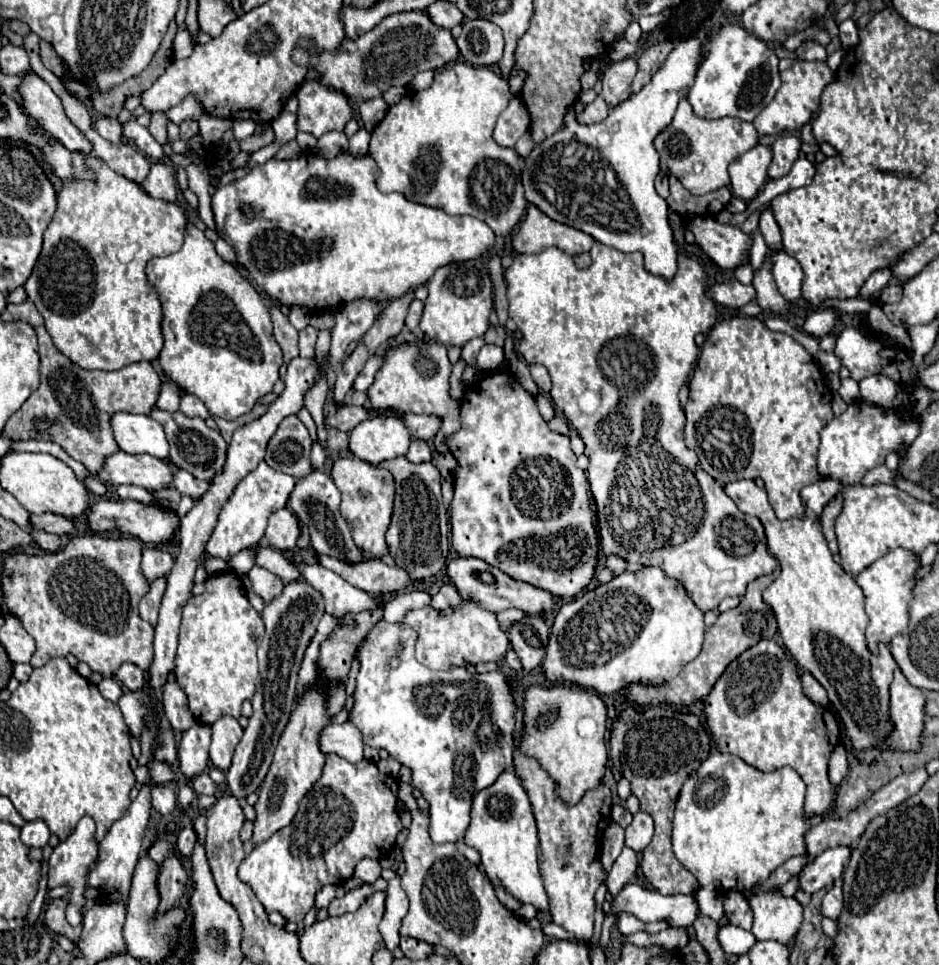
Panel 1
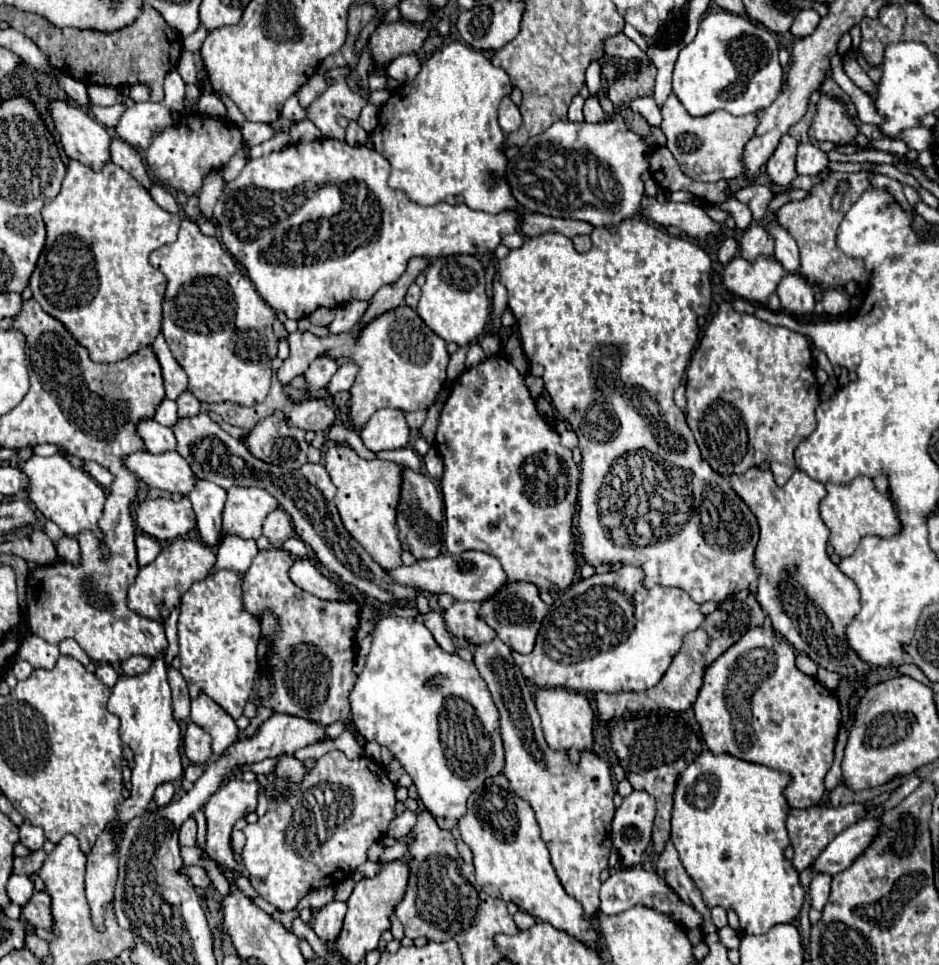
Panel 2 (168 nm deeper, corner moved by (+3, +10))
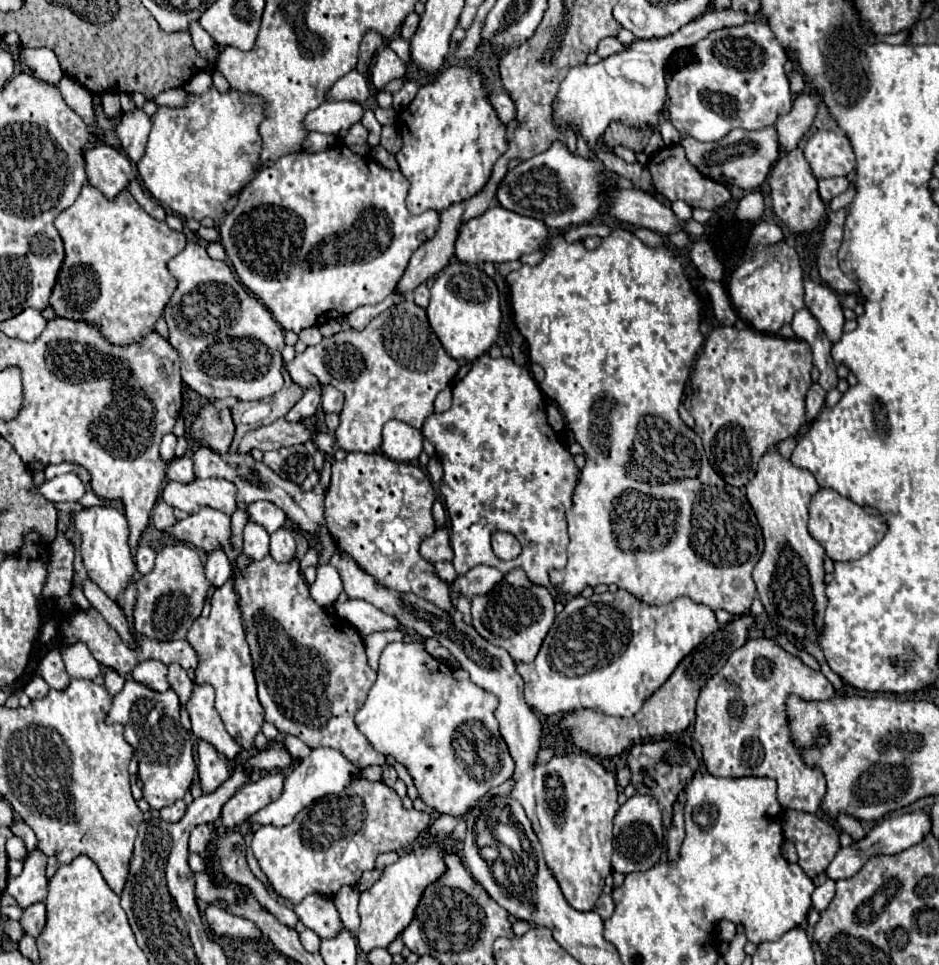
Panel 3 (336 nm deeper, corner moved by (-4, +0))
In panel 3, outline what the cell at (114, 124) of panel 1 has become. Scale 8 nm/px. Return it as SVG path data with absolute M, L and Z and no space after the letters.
M19 44L19 58L35 78L59 86L63 70L59 66L57 56L49 48L29 48L25 44Z

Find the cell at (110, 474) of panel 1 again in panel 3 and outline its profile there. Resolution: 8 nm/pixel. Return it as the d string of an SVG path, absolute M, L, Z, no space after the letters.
M195 478L191 484L179 484L169 480L163 488L163 500L173 508L185 510L187 514L199 512L205 506L221 510L229 516L237 510L235 486L219 478L207 478L207 480Z

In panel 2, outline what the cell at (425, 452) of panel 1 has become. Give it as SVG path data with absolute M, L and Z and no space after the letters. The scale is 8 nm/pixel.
M410 446L400 448L400 450L381 451L376 453L376 457L378 459L392 460L392 462L396 462L396 464L400 464L400 466L406 466L406 468L418 472L418 474L422 472L420 456L418 456Z

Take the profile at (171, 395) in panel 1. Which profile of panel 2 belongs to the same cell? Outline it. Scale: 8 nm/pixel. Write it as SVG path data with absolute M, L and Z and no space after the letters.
M164 400L164 402L158 406L154 420L156 420L158 424L170 428L170 426L176 422L176 402L172 402L172 400Z

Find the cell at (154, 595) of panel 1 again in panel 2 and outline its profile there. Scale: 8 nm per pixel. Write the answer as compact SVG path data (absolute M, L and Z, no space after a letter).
M172 540L168 546L160 550L158 558L152 564L138 570L138 576L128 590L128 608L138 616L164 622L170 616L170 612L180 604L182 594L188 592L194 582L204 580L214 570L214 564L216 554L208 550L208 546L204 546L200 540Z

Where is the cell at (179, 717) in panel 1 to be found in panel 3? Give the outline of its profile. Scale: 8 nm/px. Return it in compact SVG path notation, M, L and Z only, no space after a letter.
M179 664L169 666L169 676L167 678L169 678L171 688L179 694L179 700L181 700L181 726L185 730L191 730L191 720L189 720L189 712L187 712L187 700L191 698L191 692L193 692L193 680L187 676L187 672Z

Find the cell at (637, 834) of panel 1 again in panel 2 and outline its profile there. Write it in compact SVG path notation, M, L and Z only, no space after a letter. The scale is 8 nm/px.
M634 790L616 808L612 820L612 844L620 856L620 868L632 868L642 862L642 854L650 844L656 802L644 790Z

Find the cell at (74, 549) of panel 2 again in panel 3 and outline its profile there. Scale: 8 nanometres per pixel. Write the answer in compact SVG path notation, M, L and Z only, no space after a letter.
M85 578L83 580L83 594L91 602L91 606L95 606L103 614L103 618L119 632L119 636L123 638L123 642L125 644L133 644L131 634L129 634L129 628L127 628L127 620L125 620L123 612L119 610L119 606L91 578Z

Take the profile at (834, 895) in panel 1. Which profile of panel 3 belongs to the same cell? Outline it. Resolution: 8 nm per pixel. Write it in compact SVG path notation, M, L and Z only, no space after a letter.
M827 880L825 884L817 886L815 892L813 892L813 908L817 912L825 912L827 906L831 904L833 896L835 896L835 882L833 880Z

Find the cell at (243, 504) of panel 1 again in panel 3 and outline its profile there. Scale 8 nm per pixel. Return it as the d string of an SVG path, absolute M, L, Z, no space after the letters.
M261 500L261 502L255 502L255 504L247 506L245 514L247 514L249 522L261 524L269 534L279 530L285 524L285 520L287 520L285 512L279 506L267 502L267 500Z

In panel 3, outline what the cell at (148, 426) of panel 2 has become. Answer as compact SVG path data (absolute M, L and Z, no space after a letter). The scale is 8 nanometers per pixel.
M181 456L181 458L171 458L167 462L167 478L169 480L177 480L177 482L191 482L195 480L193 474L193 462L189 456Z

